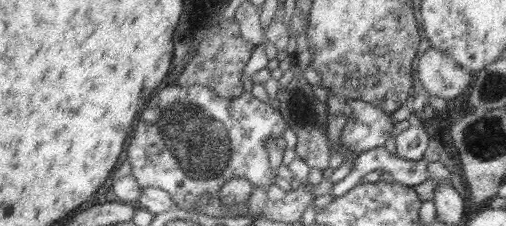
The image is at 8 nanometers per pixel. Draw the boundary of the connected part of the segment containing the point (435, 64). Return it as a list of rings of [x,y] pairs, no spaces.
[[[430,46],[416,65],[416,75],[424,89],[432,96],[444,100],[460,95],[470,85],[473,75],[458,67],[449,55]]]

